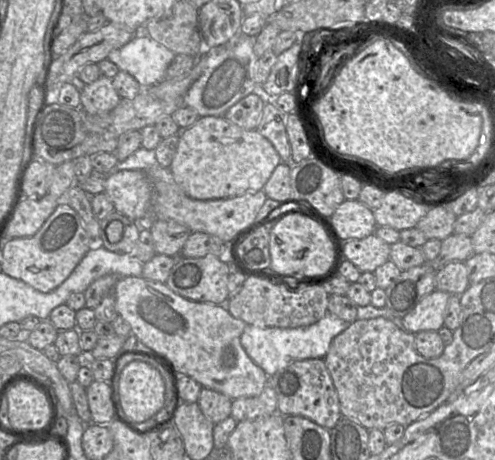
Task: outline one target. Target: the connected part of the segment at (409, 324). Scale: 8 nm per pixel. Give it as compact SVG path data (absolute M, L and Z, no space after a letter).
M435 289L424 296L419 303L403 318L406 331L414 334L420 331L438 331L444 326L445 311L450 294Z

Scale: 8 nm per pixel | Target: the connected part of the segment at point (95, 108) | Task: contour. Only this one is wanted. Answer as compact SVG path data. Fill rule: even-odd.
M101 75L84 87L80 96L80 107L90 115L108 113L118 105L120 99L112 85L112 79Z

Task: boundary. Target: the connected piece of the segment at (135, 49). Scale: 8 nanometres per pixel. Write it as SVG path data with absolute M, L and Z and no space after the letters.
M142 30L124 46L112 50L106 59L119 70L132 75L142 89L165 79L165 73L176 55L151 39Z

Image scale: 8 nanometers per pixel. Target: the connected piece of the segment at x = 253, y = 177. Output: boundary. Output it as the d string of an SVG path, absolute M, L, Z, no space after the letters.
M204 116L180 131L169 169L187 196L196 200L212 200L263 190L281 161L272 143L257 130L245 130L222 116Z

